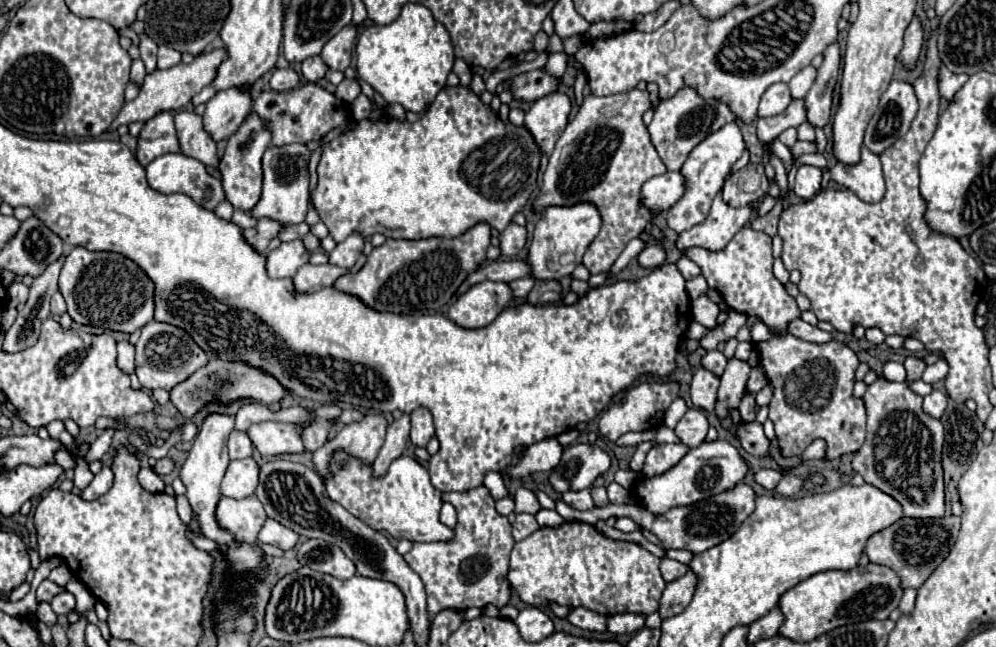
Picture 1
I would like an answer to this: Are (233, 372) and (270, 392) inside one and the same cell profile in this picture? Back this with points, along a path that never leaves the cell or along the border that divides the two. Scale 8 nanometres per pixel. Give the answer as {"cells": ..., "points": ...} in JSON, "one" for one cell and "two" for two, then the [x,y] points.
{"cells":"one","points":[[250,385]]}

